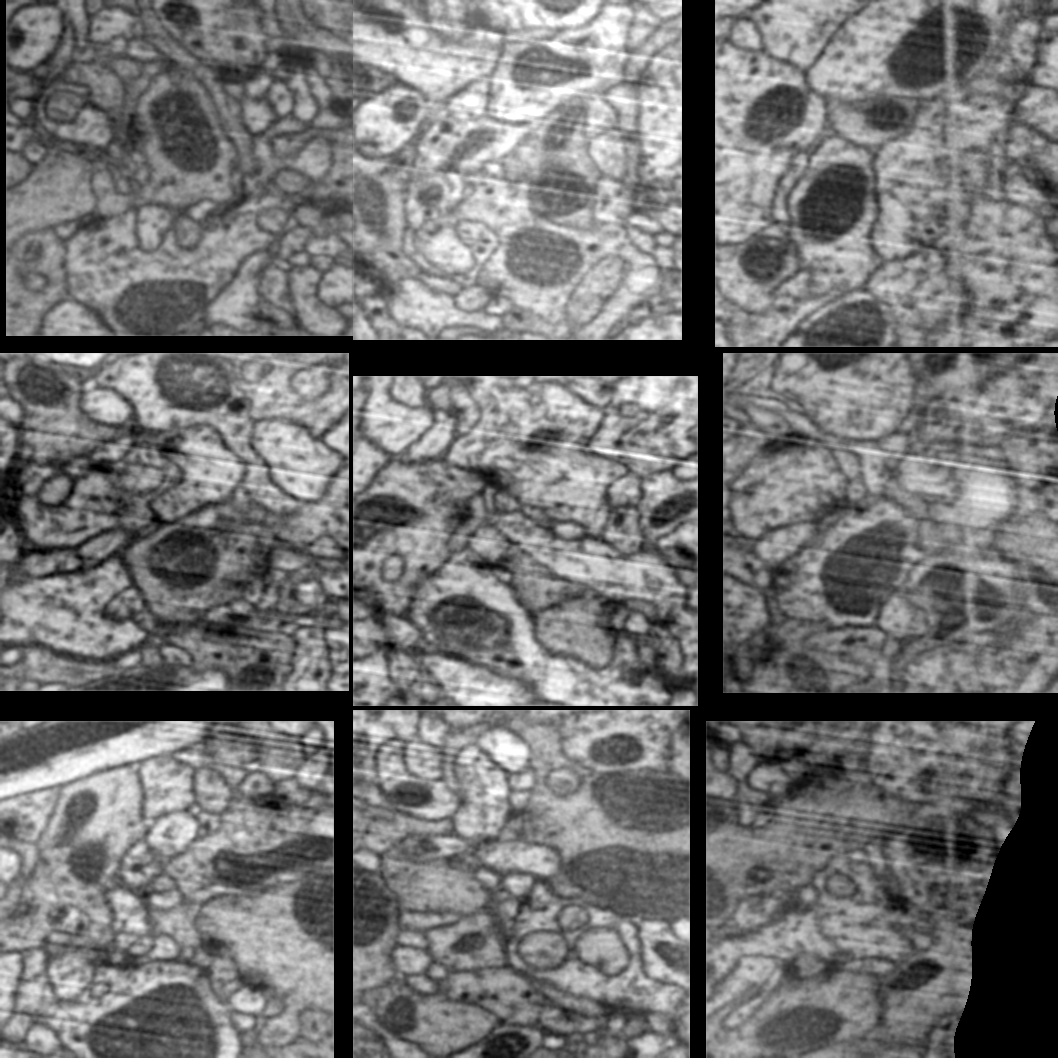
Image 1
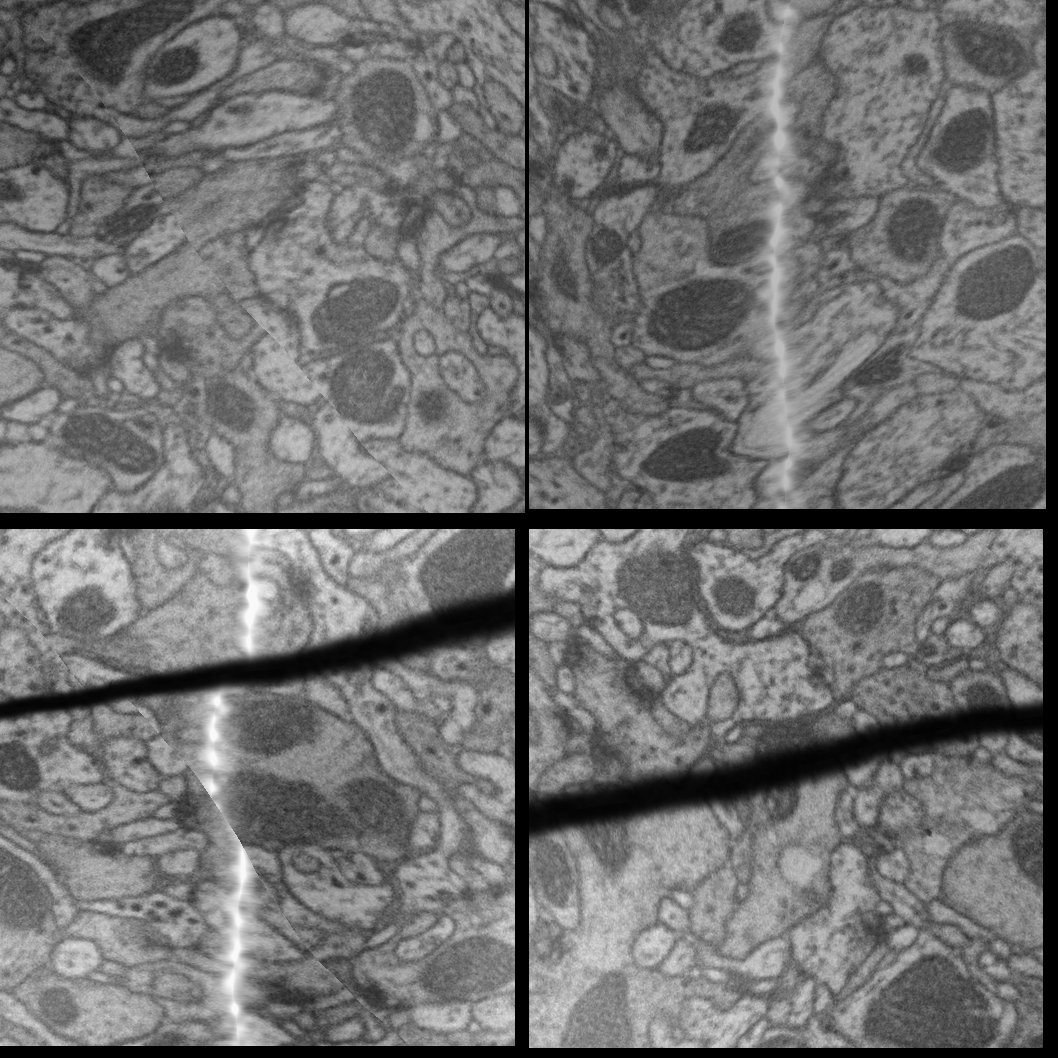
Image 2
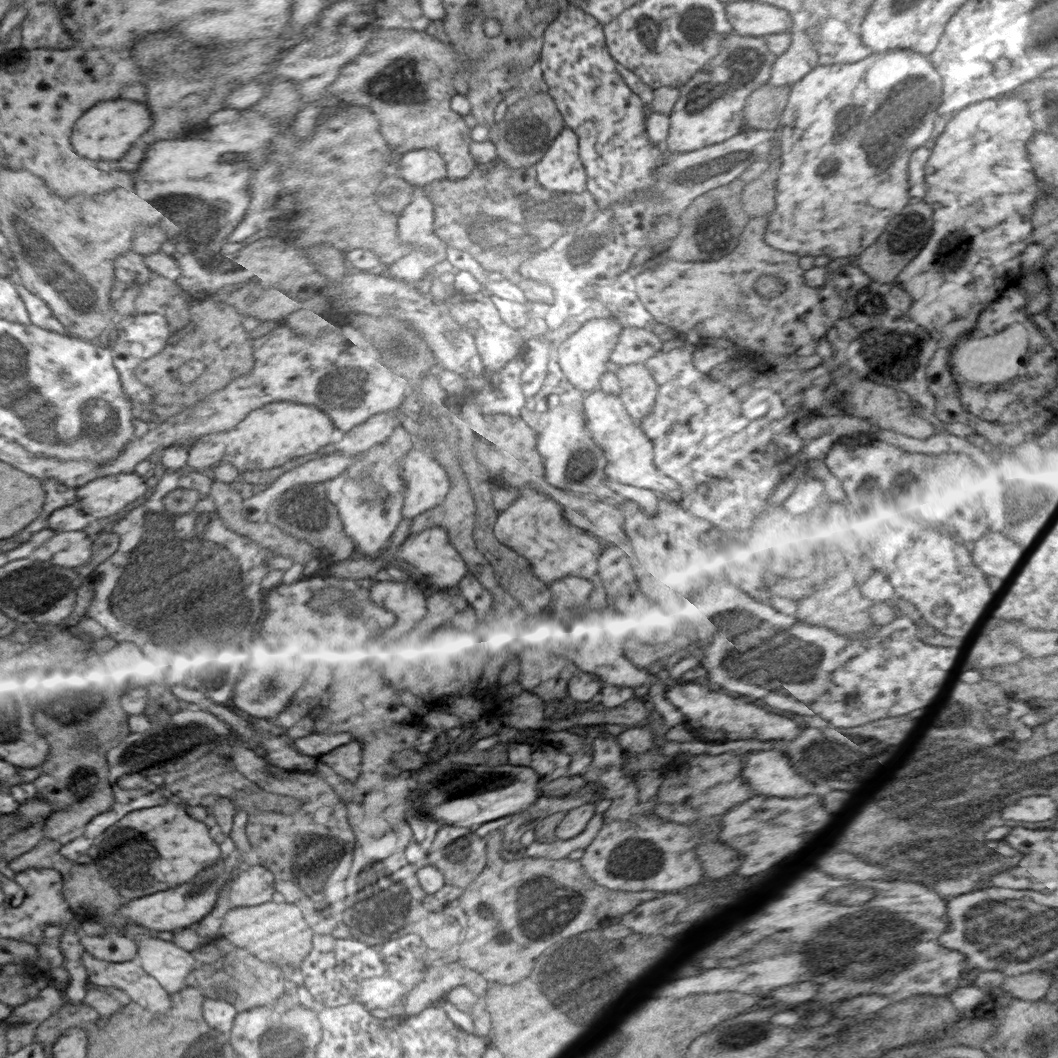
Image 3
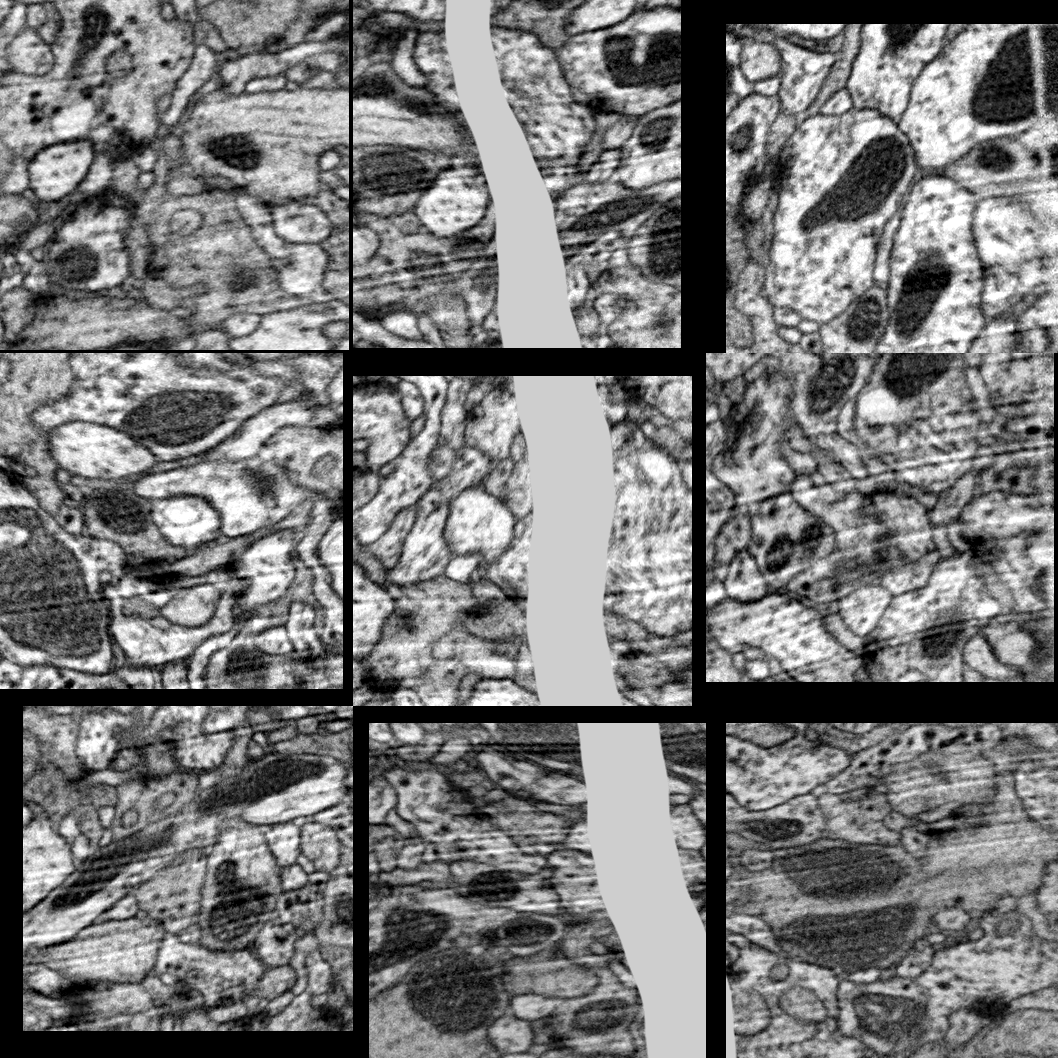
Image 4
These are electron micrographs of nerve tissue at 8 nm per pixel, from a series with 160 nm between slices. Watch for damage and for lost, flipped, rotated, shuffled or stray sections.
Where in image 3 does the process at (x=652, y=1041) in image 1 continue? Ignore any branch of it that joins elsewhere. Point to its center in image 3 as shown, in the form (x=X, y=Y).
(x=1026, y=986)

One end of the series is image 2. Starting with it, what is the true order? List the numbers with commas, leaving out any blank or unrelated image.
2, 1, 4, 3

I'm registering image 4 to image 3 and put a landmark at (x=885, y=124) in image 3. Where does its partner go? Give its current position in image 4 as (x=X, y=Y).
(x=853, y=192)

